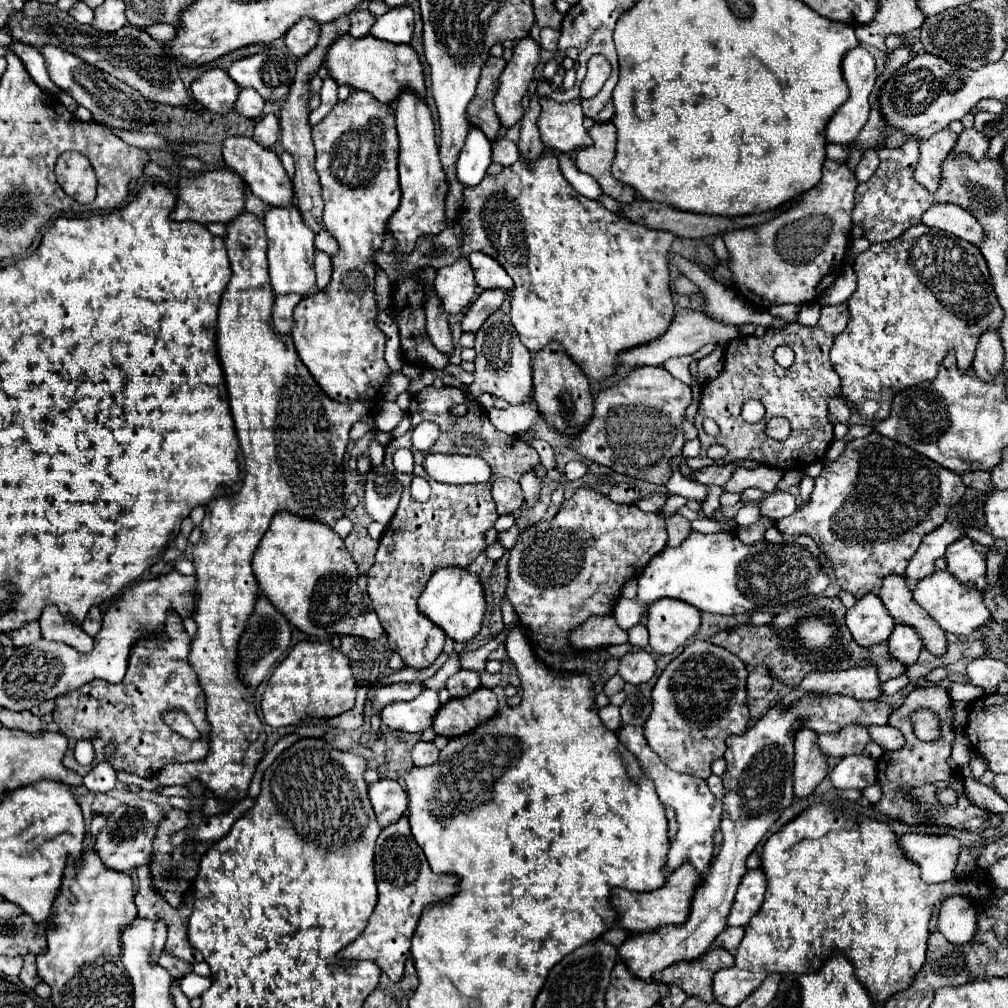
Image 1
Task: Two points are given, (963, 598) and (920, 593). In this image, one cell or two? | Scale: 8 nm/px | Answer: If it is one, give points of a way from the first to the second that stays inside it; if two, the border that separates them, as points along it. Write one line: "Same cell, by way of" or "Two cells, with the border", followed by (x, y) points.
Same cell, by way of (962, 602)

